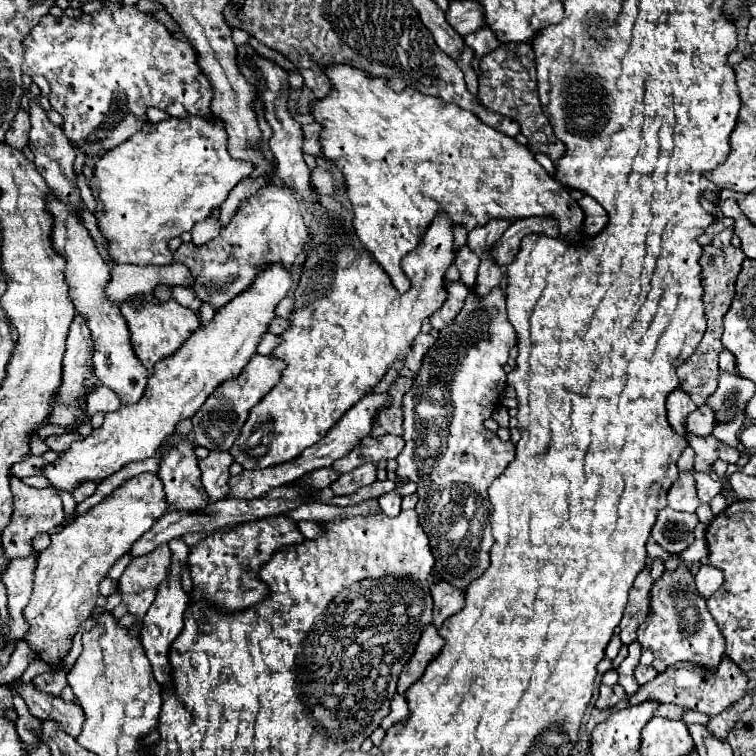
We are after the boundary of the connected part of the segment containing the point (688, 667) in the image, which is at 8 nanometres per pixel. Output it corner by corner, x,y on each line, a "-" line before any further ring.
728,656
722,658
716,674
710,674
704,668
698,668
696,664
672,664
670,668
666,668
666,672
658,674
654,680
640,686
638,692
630,698
630,704
640,704
652,698
660,702
676,702
676,704
700,710
708,716
716,716
718,712
724,712
726,708
730,708
730,704
736,704
738,700
742,700
742,696
748,692
748,682
750,680
746,672
742,672

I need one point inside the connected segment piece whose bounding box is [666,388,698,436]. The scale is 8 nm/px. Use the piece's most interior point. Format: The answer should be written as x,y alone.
679,405

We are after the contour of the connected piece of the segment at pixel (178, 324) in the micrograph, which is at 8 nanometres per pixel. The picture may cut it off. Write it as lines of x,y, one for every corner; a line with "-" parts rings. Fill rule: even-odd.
126,300
120,306
120,312
122,312
124,320
128,322
128,328
130,328
130,334
132,334
134,352
140,358
140,362
146,366
148,374
152,374
152,368
154,368
154,364
158,360
174,354
178,350
178,346
190,336
190,332
194,332
200,326
198,316
190,308
180,306
174,300
172,302
170,300
168,302
154,300
154,302
142,304
142,306
136,306
136,302

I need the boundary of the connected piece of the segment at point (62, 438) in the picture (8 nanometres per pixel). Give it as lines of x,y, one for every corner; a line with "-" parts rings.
60,434
60,436
50,436
46,438
46,446
54,452
66,452
70,448
70,444
74,440
78,440
80,436
74,436
74,434

